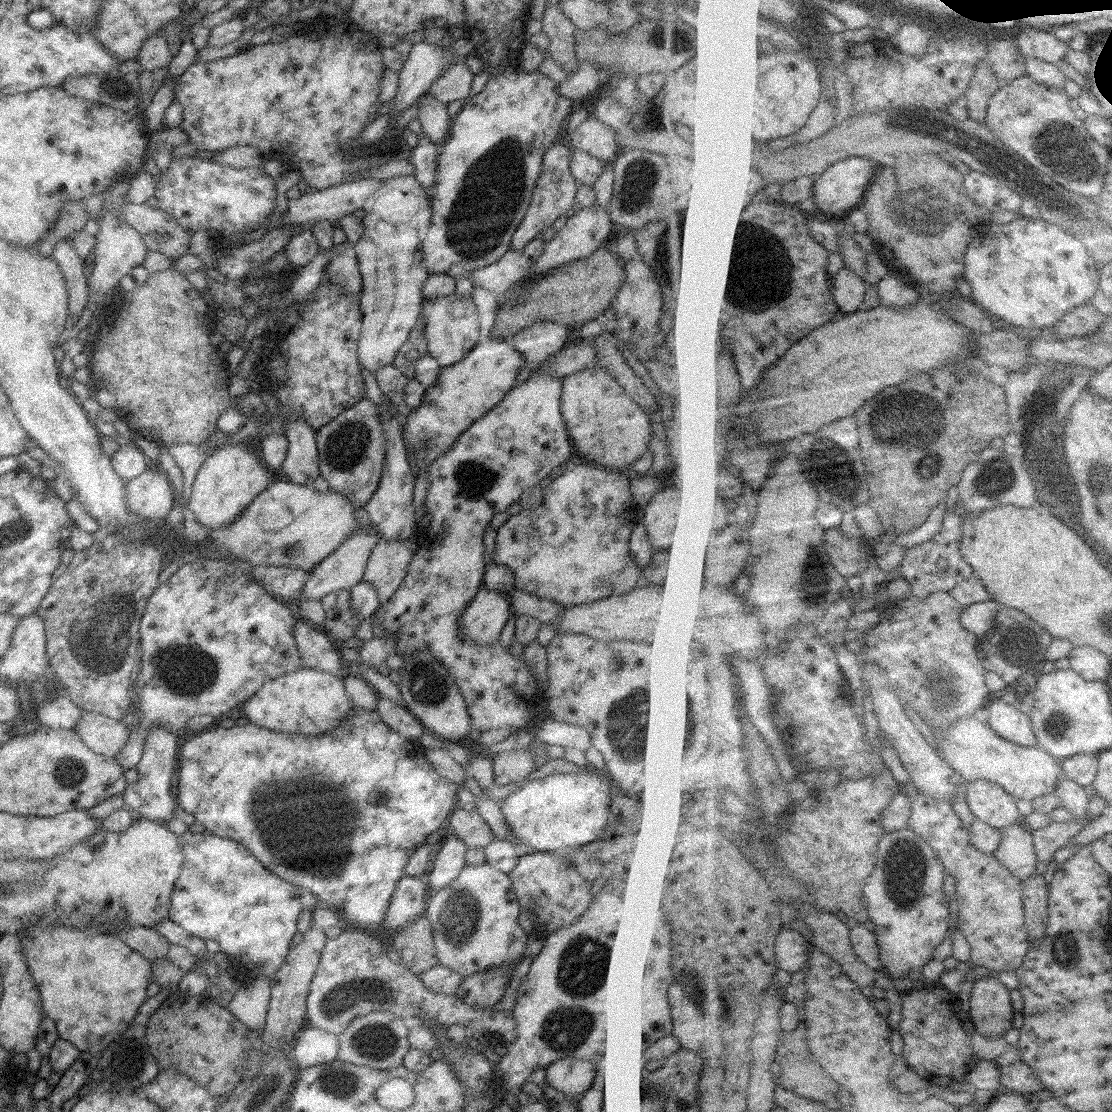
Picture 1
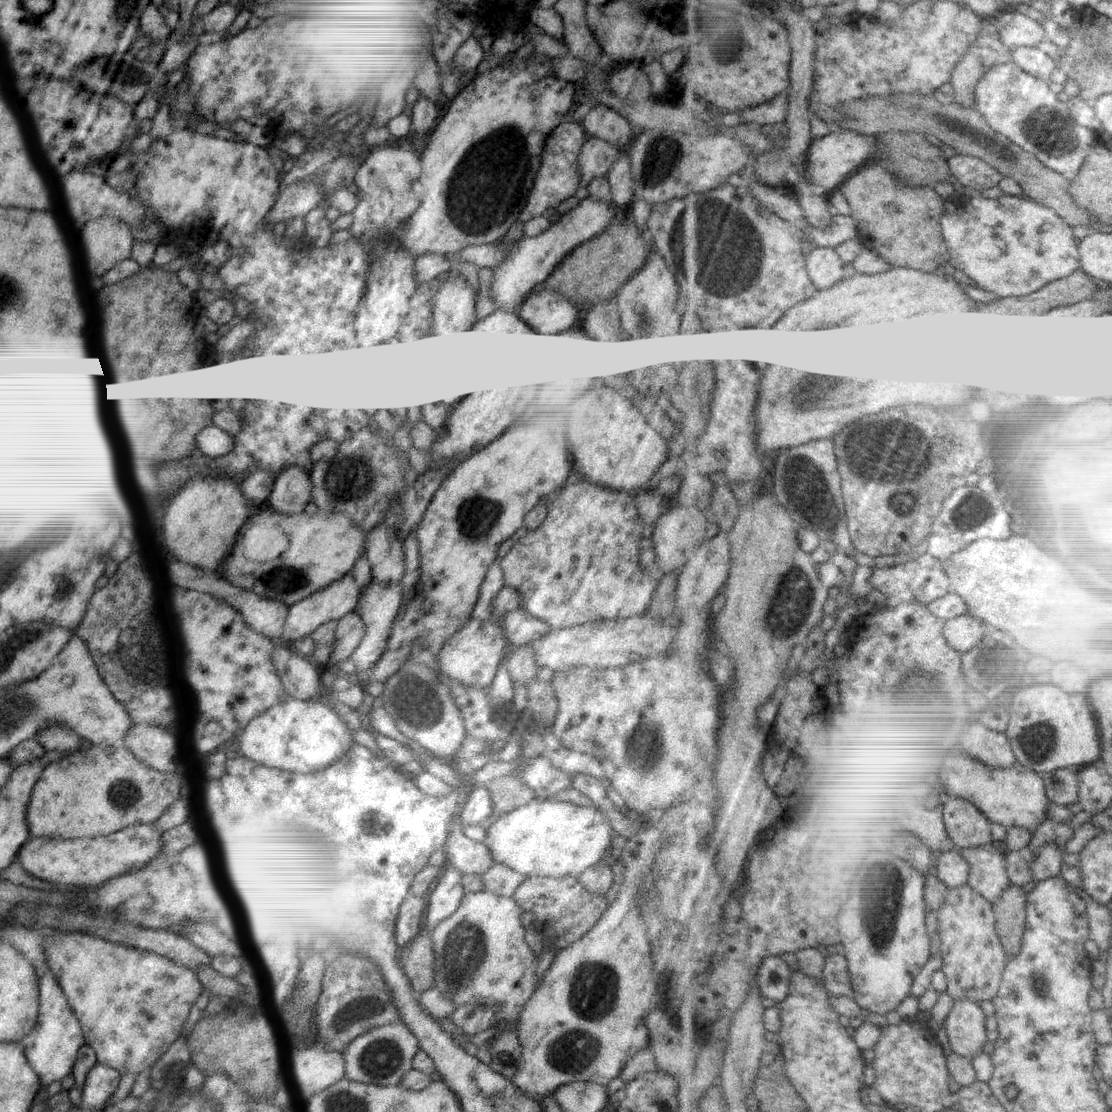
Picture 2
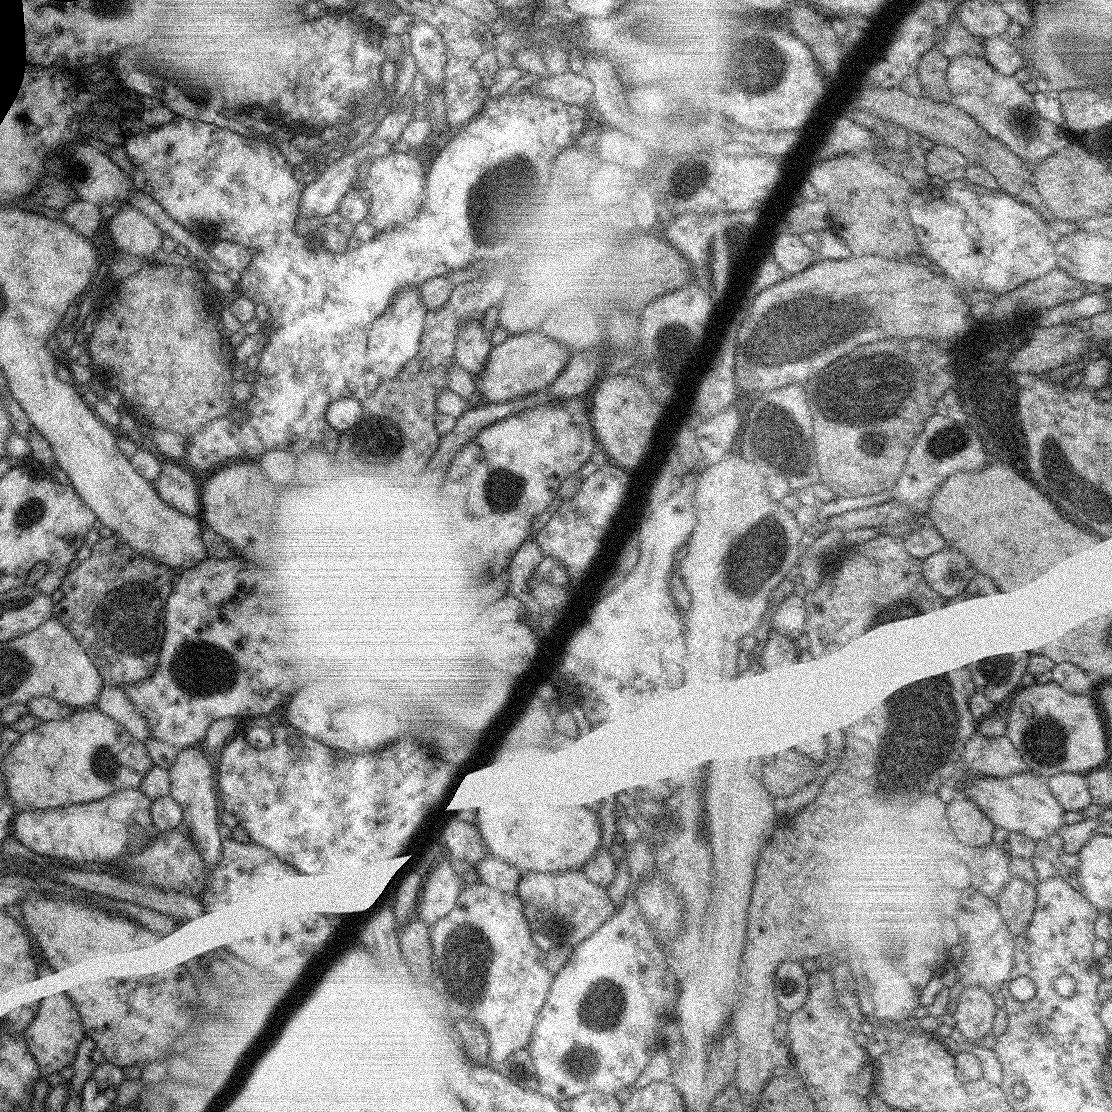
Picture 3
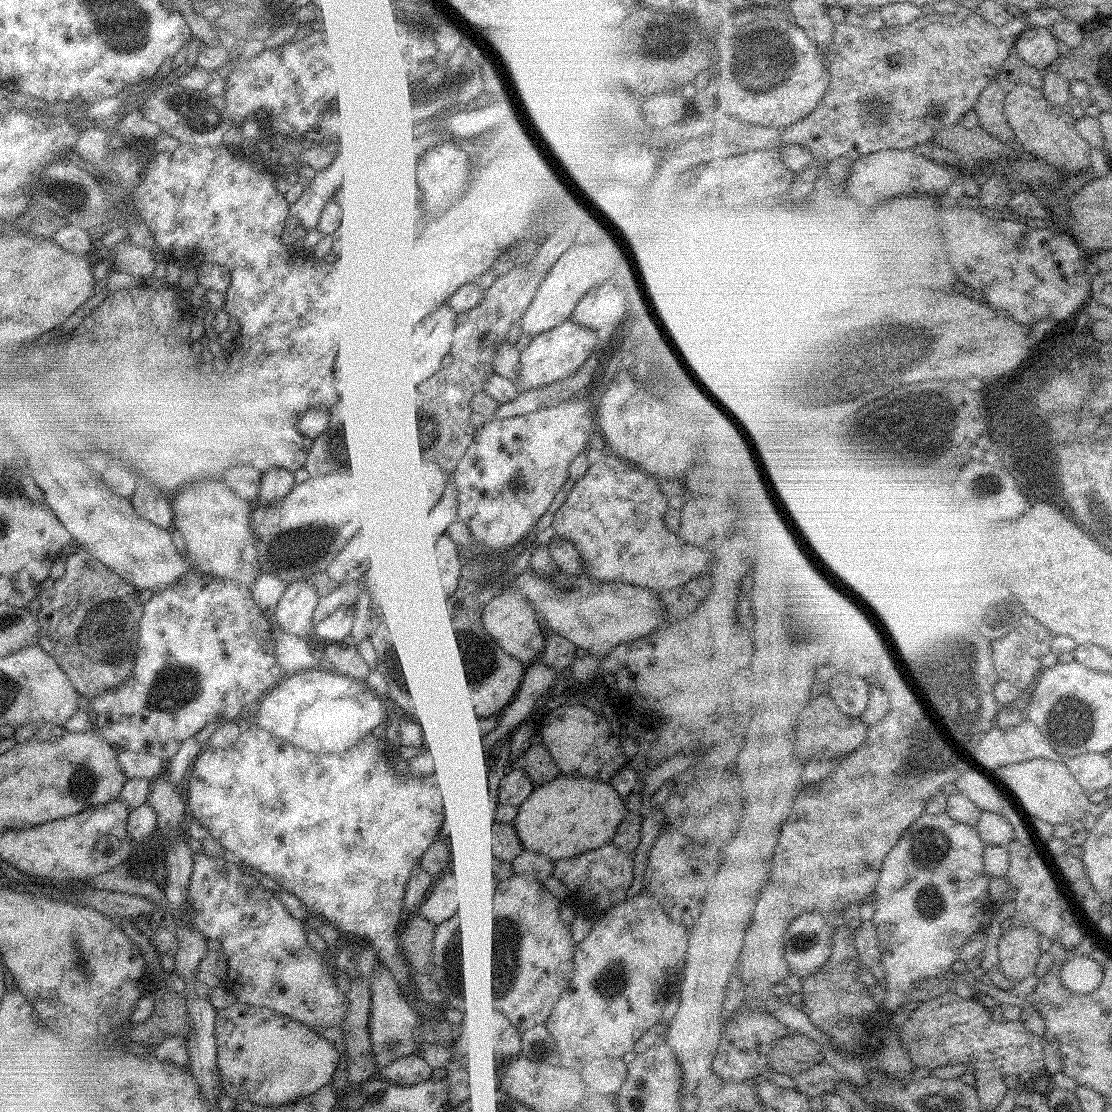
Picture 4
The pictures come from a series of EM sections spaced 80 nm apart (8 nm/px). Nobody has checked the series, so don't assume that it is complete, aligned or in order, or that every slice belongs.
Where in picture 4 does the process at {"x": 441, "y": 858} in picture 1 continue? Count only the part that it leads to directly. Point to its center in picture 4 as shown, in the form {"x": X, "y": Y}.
{"x": 444, "y": 899}

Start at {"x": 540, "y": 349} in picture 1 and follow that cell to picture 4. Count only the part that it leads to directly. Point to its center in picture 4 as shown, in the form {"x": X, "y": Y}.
{"x": 604, "y": 304}

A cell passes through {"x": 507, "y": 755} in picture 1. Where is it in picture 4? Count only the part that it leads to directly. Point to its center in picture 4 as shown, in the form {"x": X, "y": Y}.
{"x": 536, "y": 761}

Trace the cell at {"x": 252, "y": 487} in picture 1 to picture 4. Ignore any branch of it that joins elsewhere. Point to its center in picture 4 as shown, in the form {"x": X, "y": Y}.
{"x": 215, "y": 523}

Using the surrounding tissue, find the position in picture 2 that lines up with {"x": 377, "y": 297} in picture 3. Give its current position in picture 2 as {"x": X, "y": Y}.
{"x": 362, "y": 282}

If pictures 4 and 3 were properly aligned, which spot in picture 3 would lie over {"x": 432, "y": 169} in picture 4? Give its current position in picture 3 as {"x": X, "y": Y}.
{"x": 382, "y": 170}

